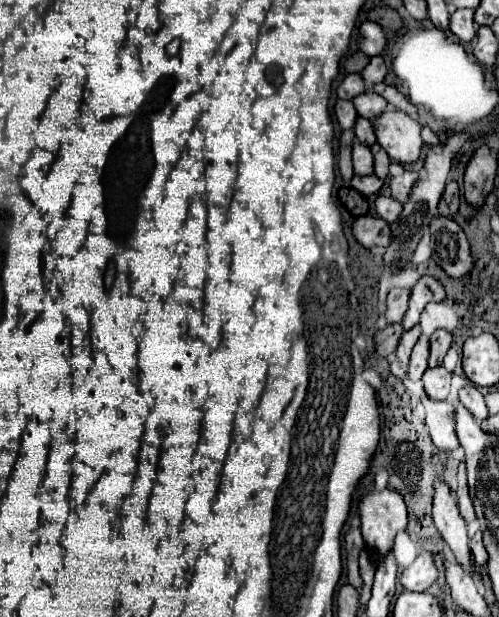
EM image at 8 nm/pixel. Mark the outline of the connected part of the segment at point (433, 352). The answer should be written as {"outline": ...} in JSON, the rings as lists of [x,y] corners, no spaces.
{"outline":[[[437,330],[431,334],[431,346],[429,346],[429,368],[441,366],[443,356],[447,354],[449,346],[451,346],[451,334],[445,330]]]}

